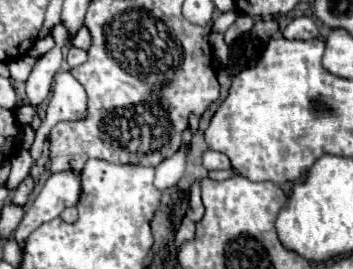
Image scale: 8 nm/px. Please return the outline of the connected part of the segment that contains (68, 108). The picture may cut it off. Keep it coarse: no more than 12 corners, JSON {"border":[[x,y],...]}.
{"border":[[57,72],[47,118],[37,130],[43,146],[61,120],[79,120],[87,94],[71,72]]}

